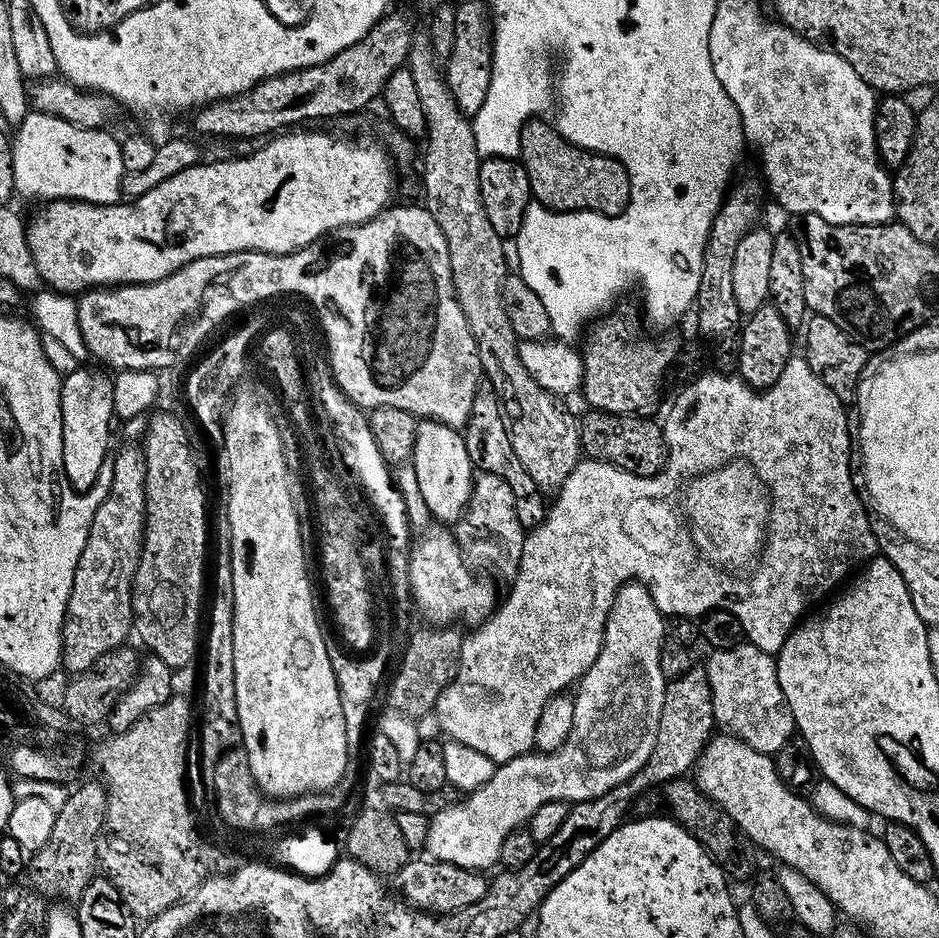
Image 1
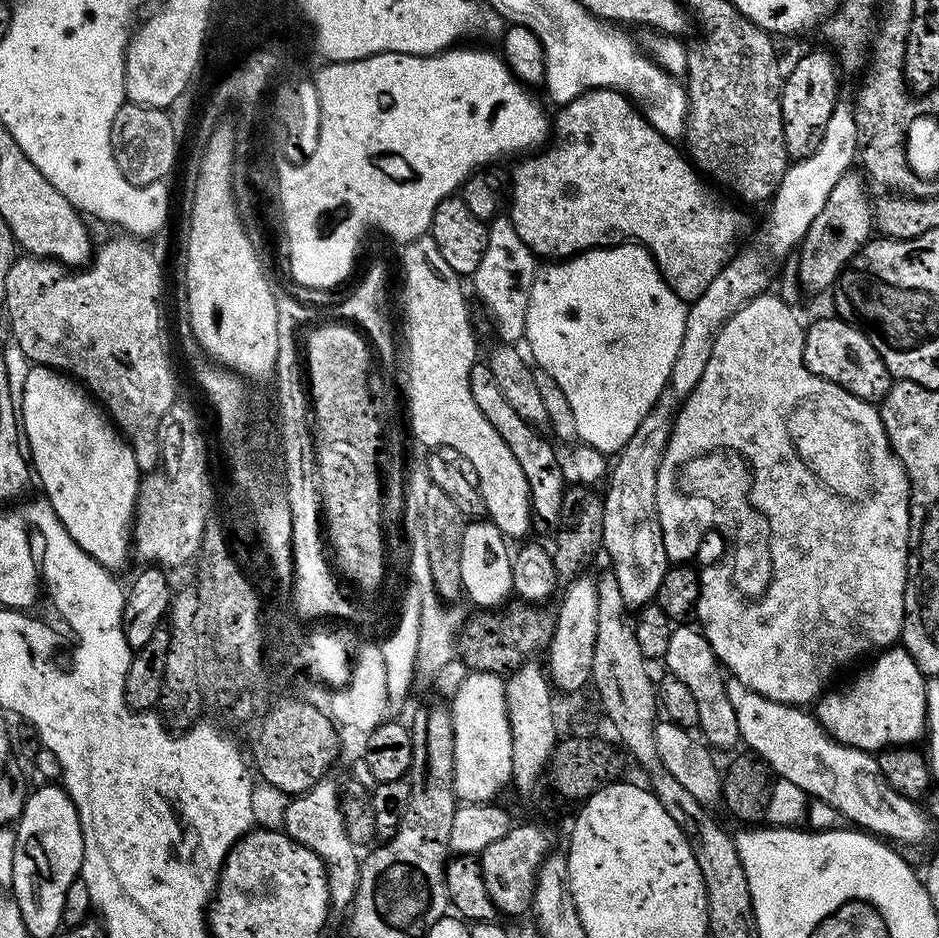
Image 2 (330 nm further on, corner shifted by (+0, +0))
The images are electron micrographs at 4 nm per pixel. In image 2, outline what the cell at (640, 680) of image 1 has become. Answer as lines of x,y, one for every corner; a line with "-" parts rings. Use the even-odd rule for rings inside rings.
842,100
837,101
831,112
830,121
826,124
822,142
818,144
814,154
805,159
793,161
786,174
783,175
782,182
779,183
774,196
769,201
770,210
764,222
764,233
759,236
758,242
754,242
748,247
745,245
743,250
737,251
731,262
720,271
718,278
714,278
714,282
710,282
710,286
706,286
706,290
702,290
702,294
697,300
688,304
686,330
682,334
682,346
678,346
678,358
674,358
670,378
666,382
662,394
658,394
656,405
646,414
646,418
642,418
642,422
630,438
630,442
626,442
626,446
620,449
615,457
616,464
614,460
610,468
610,475
606,480
608,493
604,492
602,496
604,504
602,548
604,552
608,551
608,560
612,563
609,564
610,571
618,578
618,590
622,590
622,598
629,609
640,610
645,604
655,601
658,586
662,586
662,578
670,567
666,546
662,542
662,526
658,522
656,491
658,490
658,466
662,462
662,454
666,450
668,439
672,436
672,427
676,424
676,415
680,413
680,405
688,401
688,395
694,390
694,386
698,386
698,378
702,378
702,370
706,370
706,362
710,362
710,350
714,350
714,342
722,325
743,304
750,302
755,296
765,295
769,291
768,267
771,266
772,260
780,260
799,247
801,241
804,240
806,230
810,228
810,223
825,206
835,183
853,167
852,162
855,163
857,154
857,130
853,107
849,103
844,104

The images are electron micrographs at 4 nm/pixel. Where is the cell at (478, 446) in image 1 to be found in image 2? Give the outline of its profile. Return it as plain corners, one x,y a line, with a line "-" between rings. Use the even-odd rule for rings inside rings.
477,362
470,370
470,398
474,398
478,410
482,410
482,414
486,414
486,422
490,422
490,426
494,426
494,430
498,430
498,434
502,434
502,442
506,442
506,446
510,446
510,450
514,450
514,458
518,460
520,466
525,470
529,469
531,467
529,460
536,456
538,456
539,464
545,466
545,472
538,476
538,486
533,485
530,490
532,494
532,526
536,534
553,533
558,528
566,481
564,482
564,476
556,464
556,454
548,442
549,437
547,435
544,437
543,433
528,425
526,420
506,402
502,392
498,390
498,384
494,380
494,374
491,373
487,362

